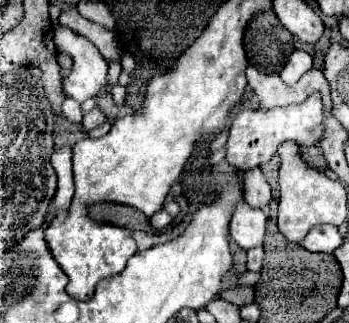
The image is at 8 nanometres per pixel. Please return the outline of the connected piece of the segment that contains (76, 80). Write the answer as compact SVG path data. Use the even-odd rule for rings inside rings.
M54 26L54 46L58 52L68 54L72 58L72 68L68 76L62 78L62 90L66 96L84 102L86 98L96 98L100 90L106 86L108 64L96 50L94 44L84 40L84 36L76 36L70 28Z

